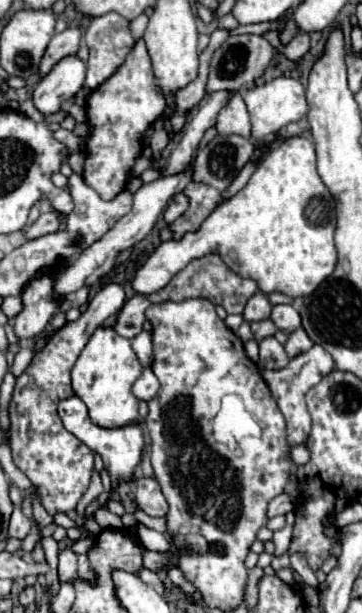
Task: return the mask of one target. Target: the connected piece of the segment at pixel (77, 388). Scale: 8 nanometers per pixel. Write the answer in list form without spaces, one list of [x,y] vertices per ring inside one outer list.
[[[99,327],[91,339],[87,341],[85,349],[81,351],[73,371],[73,391],[89,409],[91,421],[99,427],[127,427],[127,423],[139,421],[139,401],[131,393],[131,385],[141,375],[141,363],[131,349],[131,341],[119,337],[113,327]]]

